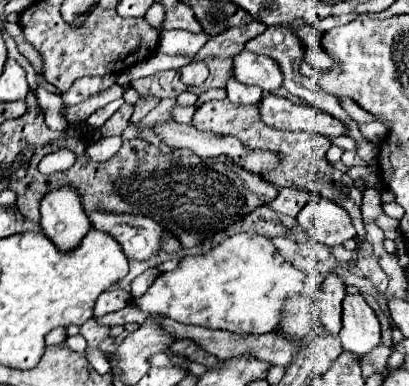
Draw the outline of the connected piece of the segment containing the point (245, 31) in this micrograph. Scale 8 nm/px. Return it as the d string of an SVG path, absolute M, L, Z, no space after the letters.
M250 22L238 28L230 28L224 34L218 34L210 38L196 54L192 62L202 61L208 56L217 56L226 58L226 56L236 56L240 50L244 50L244 44L252 38L258 36L266 30L266 26L262 22Z

